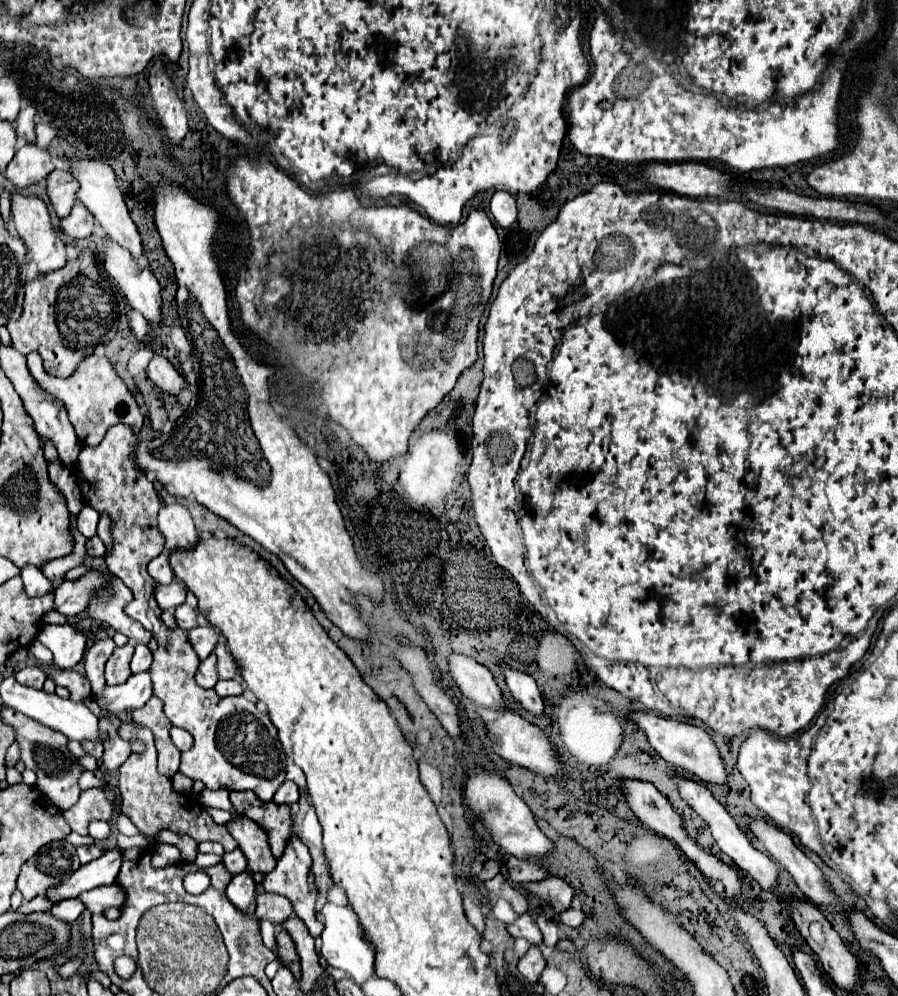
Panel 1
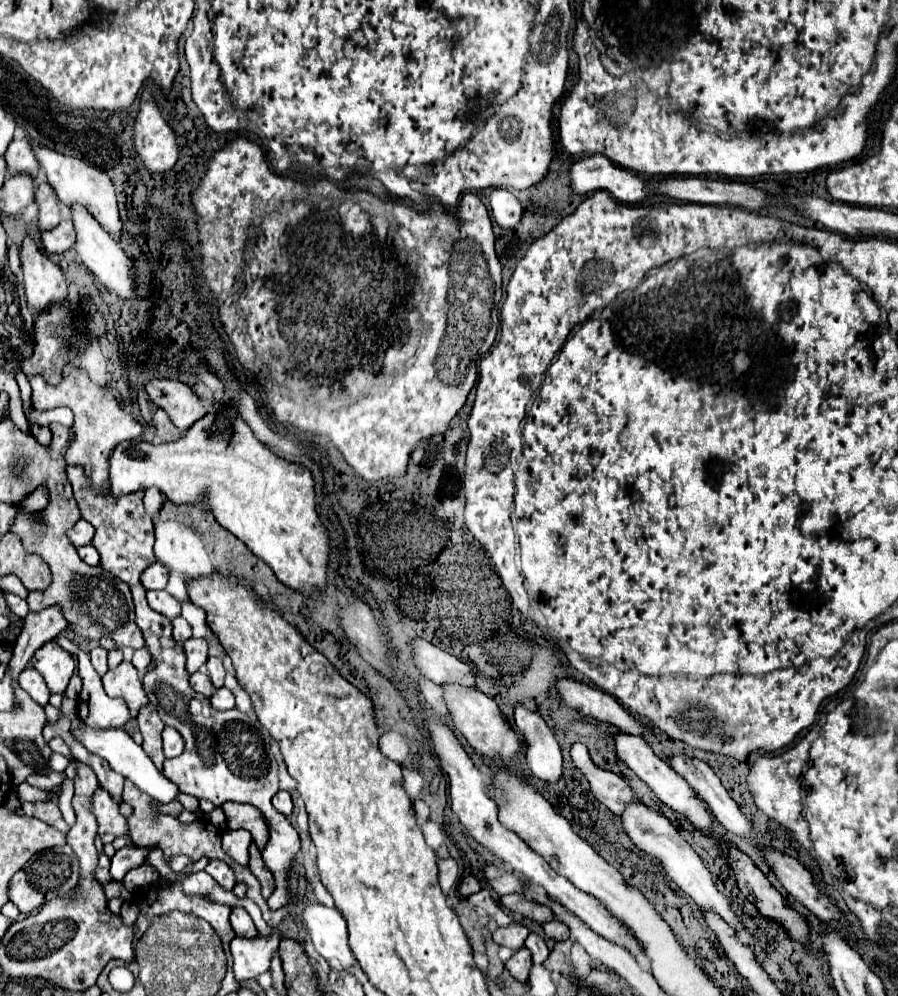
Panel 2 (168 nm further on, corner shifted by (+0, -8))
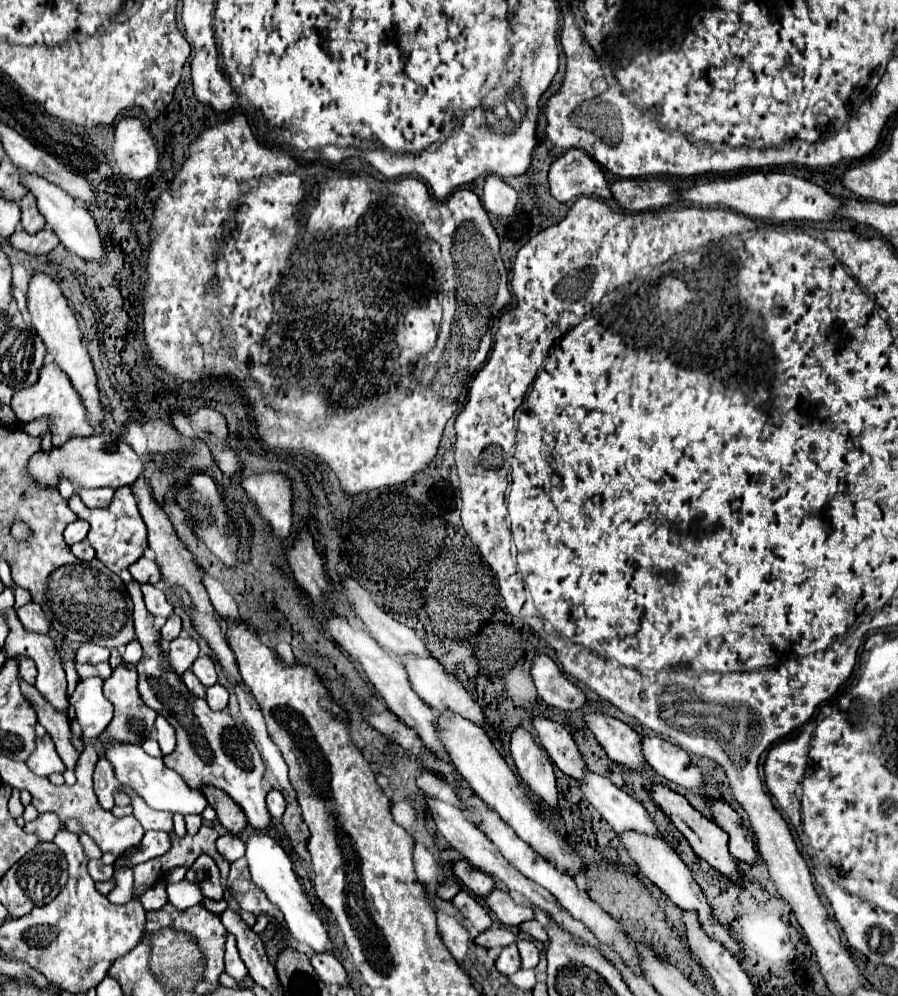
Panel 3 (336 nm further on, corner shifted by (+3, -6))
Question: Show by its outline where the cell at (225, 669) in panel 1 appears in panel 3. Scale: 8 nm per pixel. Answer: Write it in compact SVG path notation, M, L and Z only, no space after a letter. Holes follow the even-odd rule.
M199 656L193 666L191 666L193 674L201 680L203 686L213 686L217 684L217 672L215 672L215 662L209 656Z

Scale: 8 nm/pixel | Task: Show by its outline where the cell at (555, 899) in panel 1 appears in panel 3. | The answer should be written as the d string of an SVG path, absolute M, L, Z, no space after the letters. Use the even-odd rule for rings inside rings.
M495 890L493 894L485 896L485 902L505 926L519 926L519 924L535 918L531 906L513 902L511 894L503 892L503 890Z

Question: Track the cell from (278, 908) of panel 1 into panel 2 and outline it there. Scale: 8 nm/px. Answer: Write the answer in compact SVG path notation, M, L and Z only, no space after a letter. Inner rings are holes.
M274 932L270 938L254 938L254 940L246 940L246 938L234 938L230 942L230 952L234 958L234 976L236 980L248 980L248 978L256 978L258 972L256 970L268 970L270 968L270 958L272 952L278 950L278 932Z

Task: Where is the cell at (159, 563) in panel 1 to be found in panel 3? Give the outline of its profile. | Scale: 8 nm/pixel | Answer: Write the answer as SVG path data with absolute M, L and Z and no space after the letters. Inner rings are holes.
M139 558L133 566L131 566L131 576L139 582L139 584L157 584L161 580L161 570L157 566L157 562L149 560L149 558Z

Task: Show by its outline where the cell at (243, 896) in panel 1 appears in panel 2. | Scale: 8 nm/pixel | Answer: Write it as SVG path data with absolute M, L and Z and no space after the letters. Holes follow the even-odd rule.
M232 908L230 924L232 924L232 930L236 936L242 936L242 938L254 938L256 936L254 922L244 908Z

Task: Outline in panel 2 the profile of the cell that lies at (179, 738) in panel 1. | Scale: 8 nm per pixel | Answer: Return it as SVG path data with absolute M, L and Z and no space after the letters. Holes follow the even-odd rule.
M166 726L162 732L162 740L164 740L164 756L166 758L176 758L184 752L184 738L178 734L178 730Z

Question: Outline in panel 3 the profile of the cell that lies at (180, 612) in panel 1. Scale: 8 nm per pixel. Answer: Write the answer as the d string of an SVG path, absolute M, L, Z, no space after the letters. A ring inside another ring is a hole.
M171 614L165 622L165 626L161 628L161 638L165 644L169 644L171 640L175 640L179 636L179 632L181 632L181 618L177 614Z

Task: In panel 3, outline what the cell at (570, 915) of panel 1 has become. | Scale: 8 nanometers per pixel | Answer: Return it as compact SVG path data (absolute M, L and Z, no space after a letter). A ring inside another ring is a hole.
M529 920L529 922L523 922L521 924L521 930L527 932L531 938L535 940L541 940L541 942L549 942L549 936L547 936L547 930L537 922L537 920Z

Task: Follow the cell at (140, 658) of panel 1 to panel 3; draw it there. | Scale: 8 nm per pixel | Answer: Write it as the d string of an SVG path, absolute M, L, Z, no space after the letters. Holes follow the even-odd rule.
M137 640L129 642L125 648L123 648L123 662L127 664L137 664L143 656L143 650L141 650L141 644Z

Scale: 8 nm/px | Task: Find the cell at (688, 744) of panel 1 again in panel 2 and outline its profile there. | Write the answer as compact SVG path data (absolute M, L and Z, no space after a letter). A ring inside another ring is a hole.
M560 678L560 680L556 680L556 692L560 694L562 702L568 708L574 708L582 716L590 716L594 720L614 724L622 732L634 734L634 736L644 736L646 732L650 732L604 690L592 688L584 682L578 682L572 678Z

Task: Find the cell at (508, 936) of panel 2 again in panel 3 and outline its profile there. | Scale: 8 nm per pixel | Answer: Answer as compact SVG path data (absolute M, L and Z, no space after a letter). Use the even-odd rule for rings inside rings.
M489 928L481 932L473 942L477 942L483 948L495 948L495 946L509 946L517 942L517 934L509 928Z

